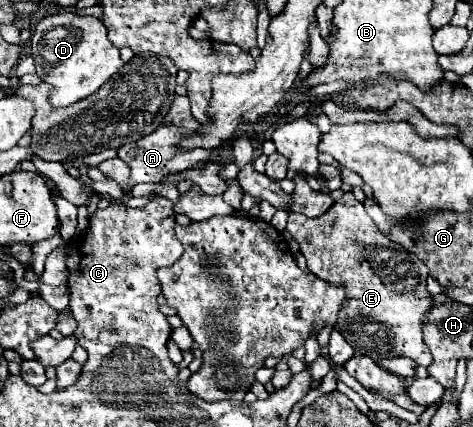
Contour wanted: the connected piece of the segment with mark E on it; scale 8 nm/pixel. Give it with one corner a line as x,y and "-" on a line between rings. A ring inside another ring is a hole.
344,193
328,213
316,219
290,213
286,229
298,241
300,253
306,257
308,269
316,277
346,287
348,307
340,311
336,329
352,343
358,355
378,357
376,363
380,363
380,357
410,357
424,367
432,363
432,353
422,339
422,325
434,305
426,289
428,269
418,257
400,249
380,233
364,211
364,205
358,203
352,193
-
368,247
384,247
388,255
364,253
-
372,321
380,325
372,325

